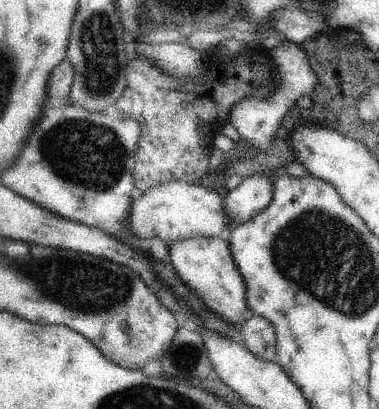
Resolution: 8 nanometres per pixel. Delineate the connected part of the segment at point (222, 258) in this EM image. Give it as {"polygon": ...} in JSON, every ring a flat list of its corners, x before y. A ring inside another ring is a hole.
{"polygon":[[188,237,166,243,166,247,170,251,170,263,186,287,194,291,210,311,226,317,230,325,243,326,251,307,246,303,246,285,242,283,226,237]]}

